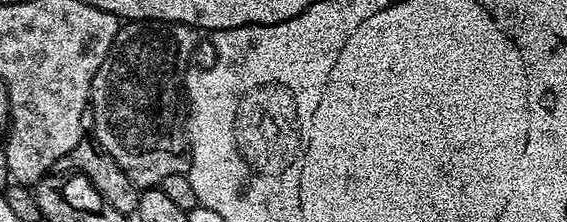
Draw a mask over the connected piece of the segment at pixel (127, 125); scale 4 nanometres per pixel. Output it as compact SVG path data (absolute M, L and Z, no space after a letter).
M134 20L125 23L118 30L118 34L114 38L114 42L102 62L102 66L98 66L98 70L92 79L90 128L91 131L92 128L96 131L96 136L94 135L95 143L108 151L110 158L114 158L114 162L118 162L118 166L122 166L122 170L136 183L137 188L141 190L157 187L162 182L162 178L166 178L170 174L187 173L190 162L192 161L186 131L186 97L182 87L182 81L190 68L188 59L191 58L192 51L196 48L196 36L198 36L197 29L193 28L191 24L175 24L169 20Z

